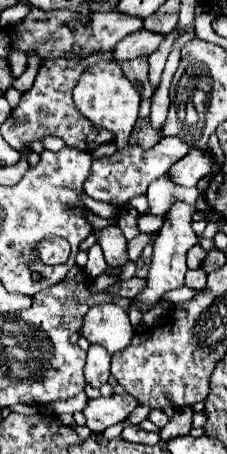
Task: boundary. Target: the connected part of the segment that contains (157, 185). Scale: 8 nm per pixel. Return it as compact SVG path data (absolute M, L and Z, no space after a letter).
M164 175L148 188L148 194L146 194L148 196L148 212L146 214L164 216L166 210L172 206L172 202L181 200L191 204L199 198L200 194L196 186L183 187L174 185L168 180L167 175Z

